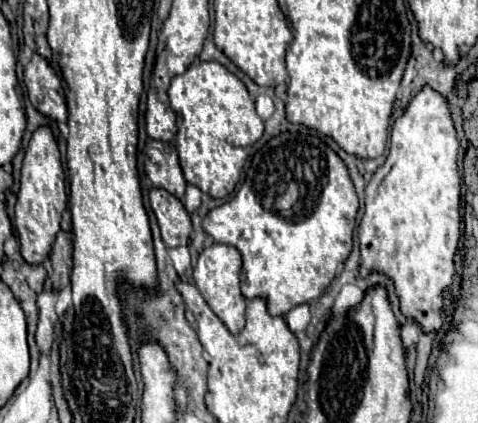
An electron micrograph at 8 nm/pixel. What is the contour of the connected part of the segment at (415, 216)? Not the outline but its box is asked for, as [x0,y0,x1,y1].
[359,87,461,333]

